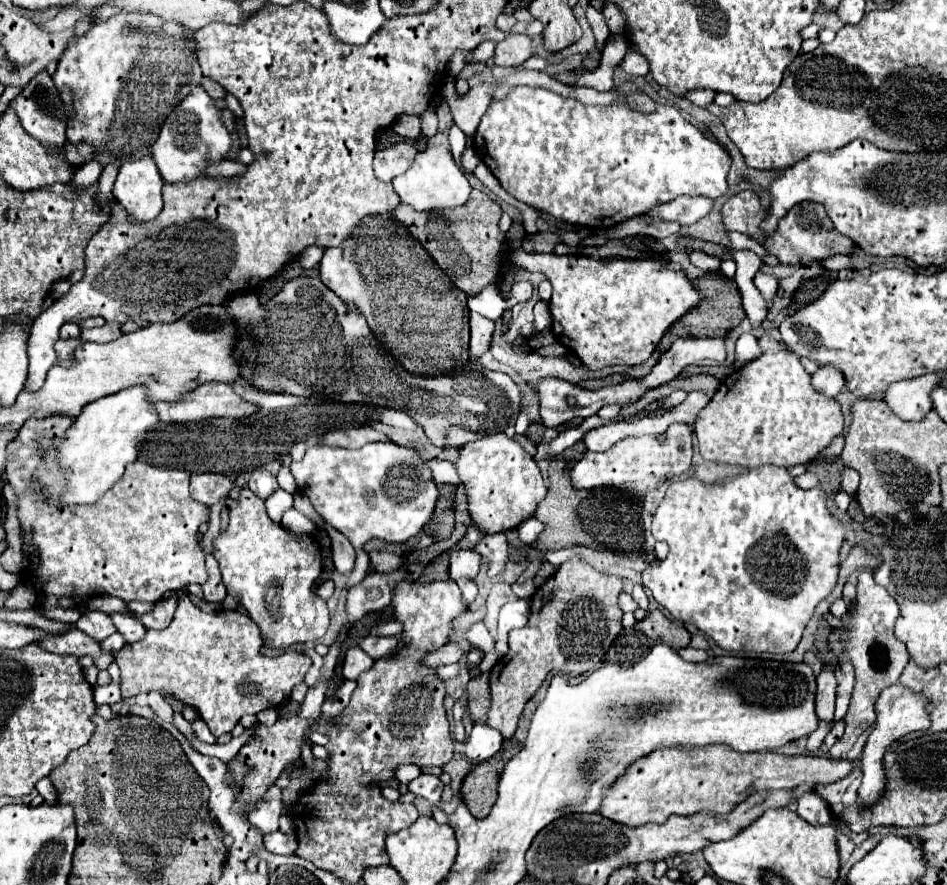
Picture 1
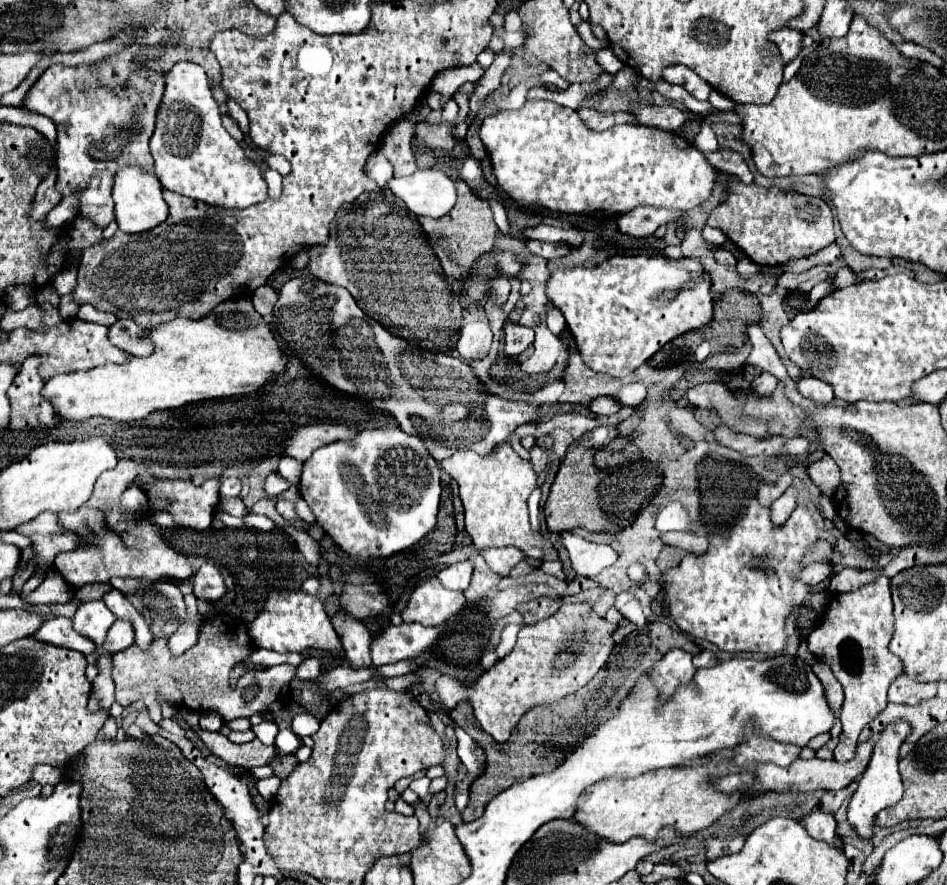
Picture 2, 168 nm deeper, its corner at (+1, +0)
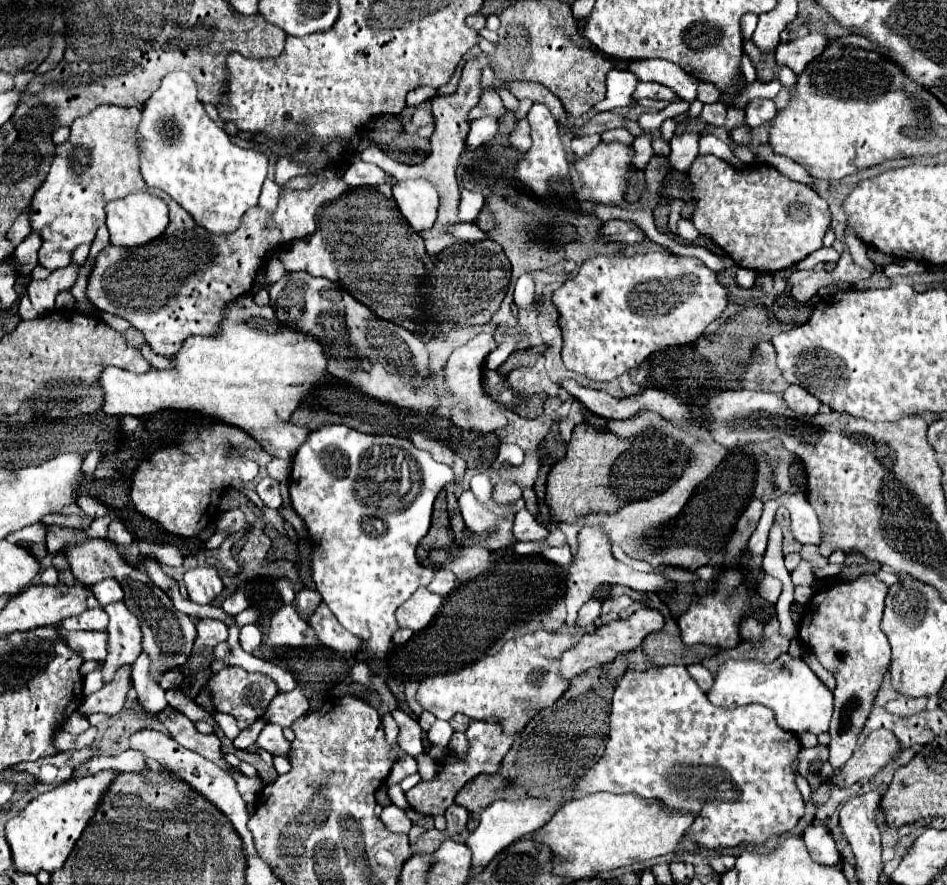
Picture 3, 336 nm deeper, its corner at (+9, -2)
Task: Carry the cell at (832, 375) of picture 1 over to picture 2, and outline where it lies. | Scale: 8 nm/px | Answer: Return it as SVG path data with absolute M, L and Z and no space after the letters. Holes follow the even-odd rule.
M802 378L802 380L798 380L796 382L796 390L804 398L810 398L810 400L820 402L820 404L830 404L832 398L834 398L832 386L828 386L822 380L816 380L816 378Z

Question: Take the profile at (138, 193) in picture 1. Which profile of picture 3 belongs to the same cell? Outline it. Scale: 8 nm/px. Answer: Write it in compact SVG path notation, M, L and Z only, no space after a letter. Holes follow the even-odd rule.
M142 190L118 200L110 200L110 204L106 204L106 216L108 216L106 226L110 230L110 242L114 246L132 248L142 246L146 244L146 240L154 240L154 236L160 236L164 232L168 224L168 206L160 198Z

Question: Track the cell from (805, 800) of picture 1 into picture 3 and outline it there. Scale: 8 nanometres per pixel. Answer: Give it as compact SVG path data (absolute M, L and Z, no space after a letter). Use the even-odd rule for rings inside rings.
M810 824L804 834L802 834L806 848L810 852L810 856L820 862L820 864L838 864L840 862L840 854L836 850L836 844L828 832L826 826L822 824Z

